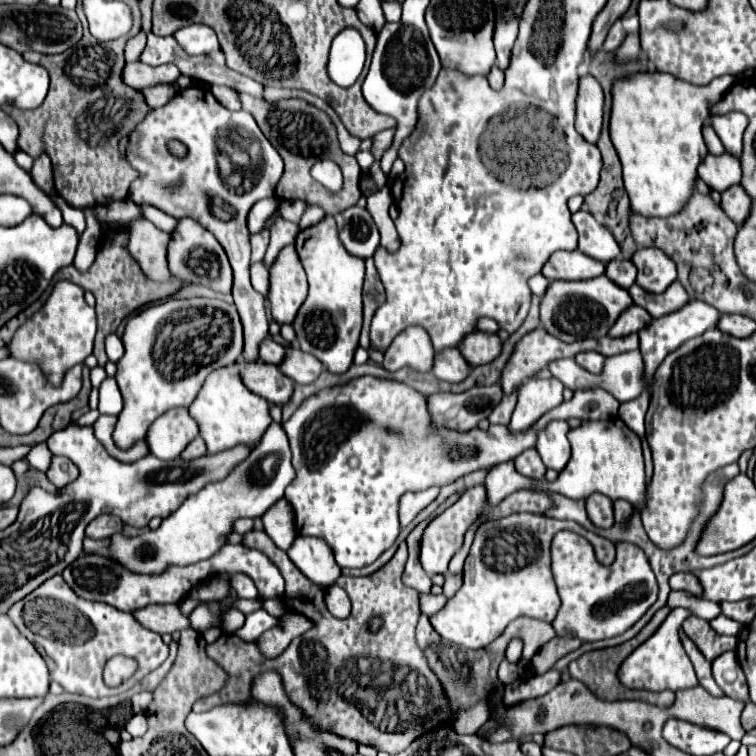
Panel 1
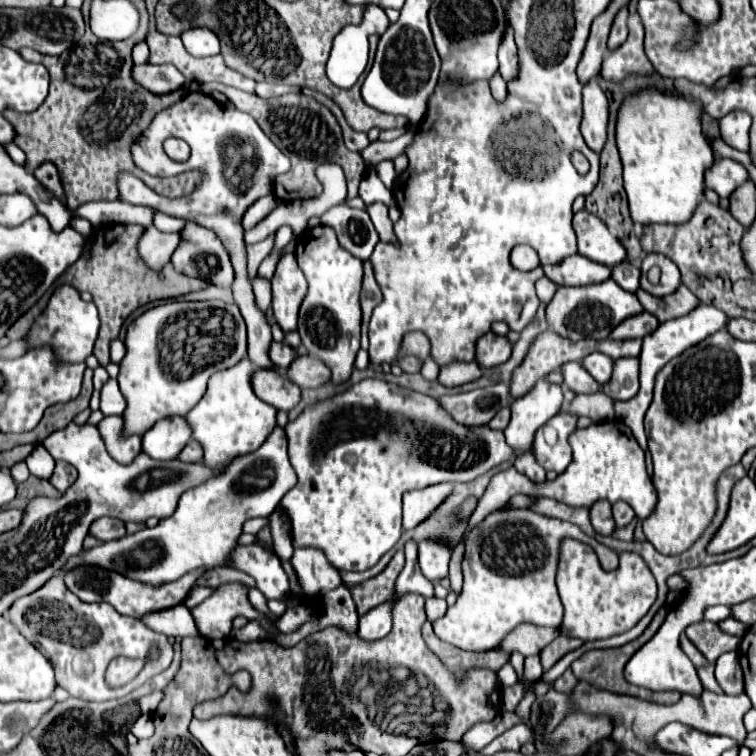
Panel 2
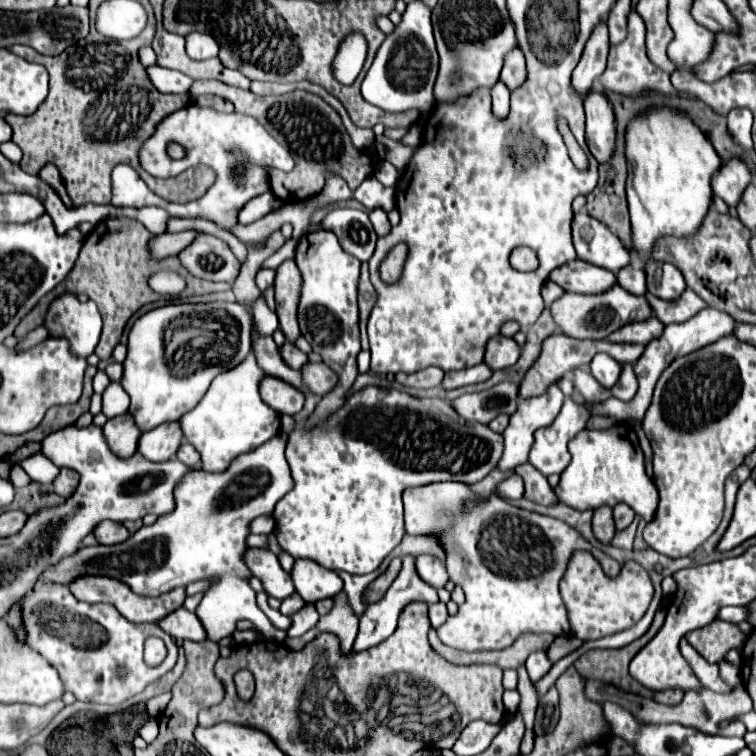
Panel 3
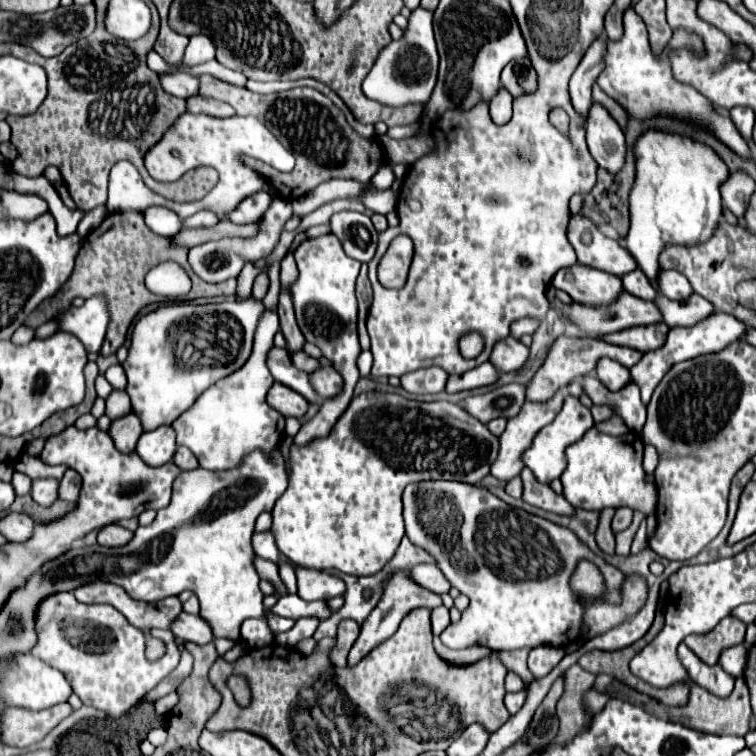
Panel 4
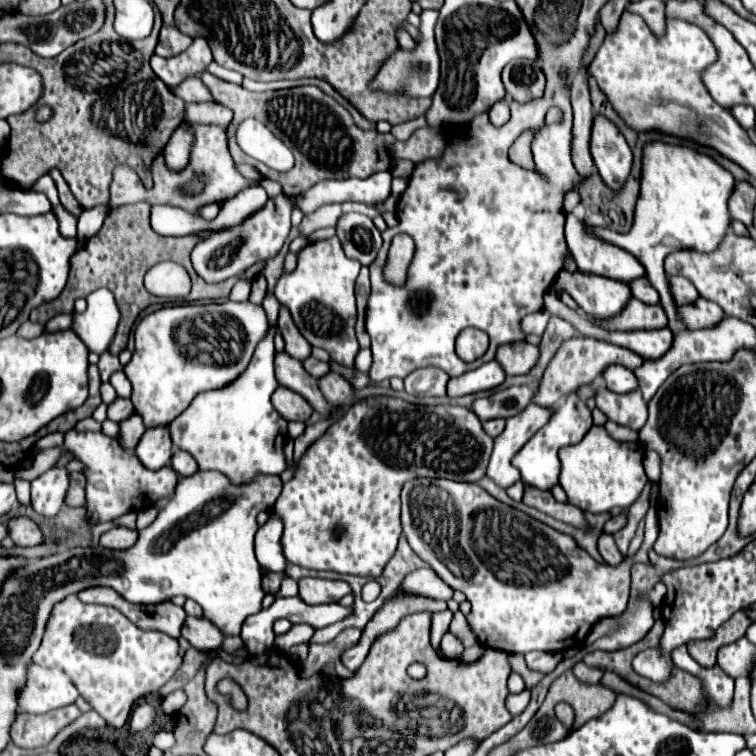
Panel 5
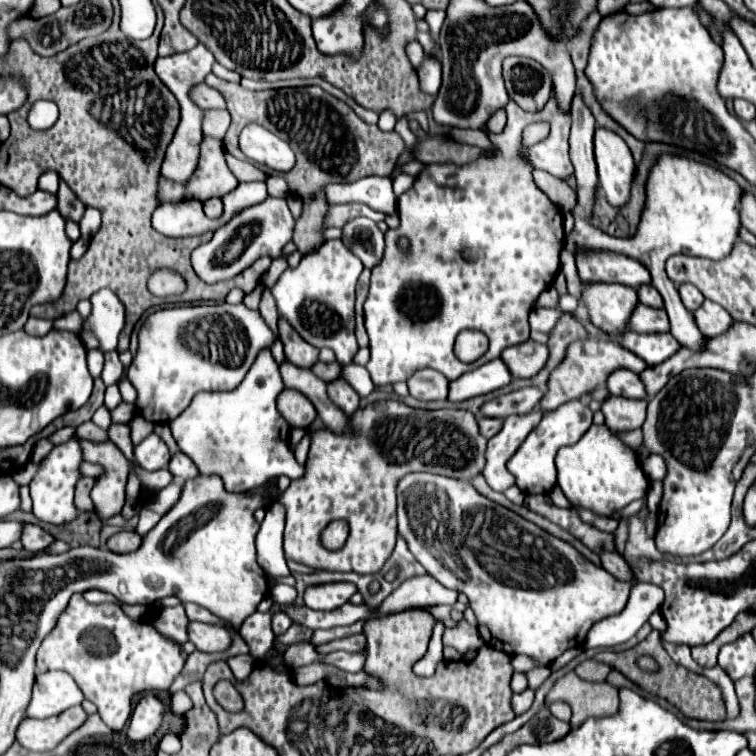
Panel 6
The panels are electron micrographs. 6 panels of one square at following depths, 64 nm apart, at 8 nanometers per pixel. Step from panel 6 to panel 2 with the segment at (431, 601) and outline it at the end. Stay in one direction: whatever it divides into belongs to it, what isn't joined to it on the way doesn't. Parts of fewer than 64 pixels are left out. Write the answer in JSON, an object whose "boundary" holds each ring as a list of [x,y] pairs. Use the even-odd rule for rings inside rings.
{"boundary":[[[428,538],[420,542],[418,562],[428,580],[436,582],[448,576],[448,560],[450,560],[450,546],[444,540]]]}

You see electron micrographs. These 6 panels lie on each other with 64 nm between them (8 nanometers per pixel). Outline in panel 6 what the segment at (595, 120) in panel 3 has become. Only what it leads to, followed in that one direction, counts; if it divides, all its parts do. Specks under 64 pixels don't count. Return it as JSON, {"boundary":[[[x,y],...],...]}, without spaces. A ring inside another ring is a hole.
{"boundary":[[[596,126],[594,156],[598,164],[600,186],[612,206],[622,206],[630,198],[634,176],[634,158],[626,142],[612,130]]]}

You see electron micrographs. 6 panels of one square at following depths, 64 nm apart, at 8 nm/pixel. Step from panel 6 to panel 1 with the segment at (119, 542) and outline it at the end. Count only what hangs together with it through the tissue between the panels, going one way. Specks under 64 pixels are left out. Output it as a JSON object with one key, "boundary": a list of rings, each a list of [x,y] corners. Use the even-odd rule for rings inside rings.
{"boundary":[[[102,514],[102,516],[94,518],[94,520],[86,526],[86,536],[88,536],[88,538],[102,540],[102,538],[110,538],[112,534],[122,532],[122,528],[124,528],[124,524],[120,522],[118,516]]]}

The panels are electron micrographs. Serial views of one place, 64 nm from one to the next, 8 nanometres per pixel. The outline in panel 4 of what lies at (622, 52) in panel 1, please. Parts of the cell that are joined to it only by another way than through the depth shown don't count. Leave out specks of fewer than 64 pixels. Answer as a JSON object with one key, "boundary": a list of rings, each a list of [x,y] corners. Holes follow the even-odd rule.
{"boundary":[[[628,8],[626,14],[624,14],[624,36],[616,42],[608,40],[608,52],[604,56],[606,68],[598,76],[598,86],[608,96],[612,96],[626,112],[630,112],[636,118],[646,118],[646,116],[652,116],[652,114],[668,114],[668,116],[676,116],[676,118],[694,120],[698,124],[708,126],[716,134],[716,138],[720,142],[724,142],[730,150],[734,150],[740,156],[750,158],[748,142],[742,140],[742,136],[736,130],[736,126],[732,124],[732,120],[716,114],[712,104],[700,92],[696,92],[692,86],[686,86],[686,84],[680,84],[680,82],[674,80],[672,70],[670,70],[668,50],[670,48],[680,48],[680,46],[690,46],[690,48],[700,50],[702,42],[694,34],[688,34],[684,30],[674,30],[674,36],[668,42],[664,54],[660,58],[654,58],[652,52],[650,52],[650,44],[648,44],[646,24],[642,22],[642,18],[632,8]]]}

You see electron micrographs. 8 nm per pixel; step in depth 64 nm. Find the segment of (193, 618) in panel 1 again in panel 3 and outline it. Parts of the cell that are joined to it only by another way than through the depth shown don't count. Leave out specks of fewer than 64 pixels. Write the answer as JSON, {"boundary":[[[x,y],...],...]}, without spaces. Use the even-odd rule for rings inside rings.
{"boundary":[[[276,434],[272,440],[256,448],[256,452],[248,452],[244,456],[238,456],[232,460],[230,468],[226,472],[210,474],[204,470],[194,470],[190,472],[178,486],[176,486],[176,510],[170,514],[164,514],[156,520],[152,526],[142,526],[136,534],[132,534],[126,542],[114,544],[114,546],[90,546],[90,548],[80,548],[76,554],[66,556],[60,560],[60,564],[48,568],[44,576],[40,578],[38,586],[48,582],[60,582],[60,584],[70,584],[76,580],[76,576],[84,574],[102,574],[102,576],[112,576],[136,590],[136,594],[146,594],[146,596],[158,596],[162,592],[168,592],[176,586],[186,586],[190,582],[196,582],[200,578],[212,578],[218,576],[218,582],[212,584],[206,592],[202,602],[198,604],[196,615],[200,618],[208,640],[220,642],[222,638],[232,636],[236,630],[238,620],[250,620],[256,624],[260,632],[264,632],[266,640],[274,642],[284,642],[286,632],[272,626],[272,622],[266,618],[266,614],[258,608],[256,604],[256,592],[248,584],[248,576],[252,576],[244,564],[244,550],[246,550],[246,536],[248,536],[248,524],[262,514],[272,514],[272,508],[280,500],[280,496],[286,496],[288,490],[292,490],[294,480],[290,476],[290,466],[284,456],[286,448],[286,434]]]}

